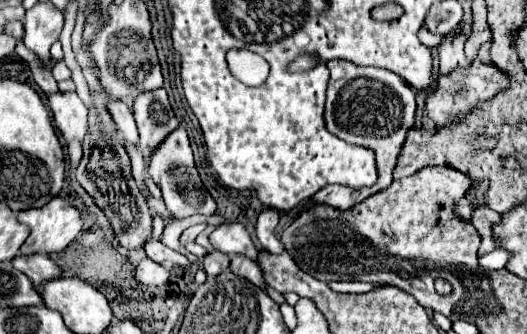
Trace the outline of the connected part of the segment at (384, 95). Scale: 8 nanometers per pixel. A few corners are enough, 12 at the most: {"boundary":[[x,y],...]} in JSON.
{"boundary":[[329,61],[327,129],[377,155],[373,187],[323,187],[351,209],[387,189],[415,91],[395,73]]}

